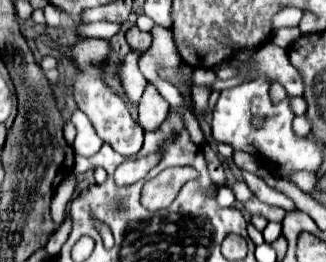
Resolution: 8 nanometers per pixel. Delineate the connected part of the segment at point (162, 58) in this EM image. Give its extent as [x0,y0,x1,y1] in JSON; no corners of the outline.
[140,26,182,88]

